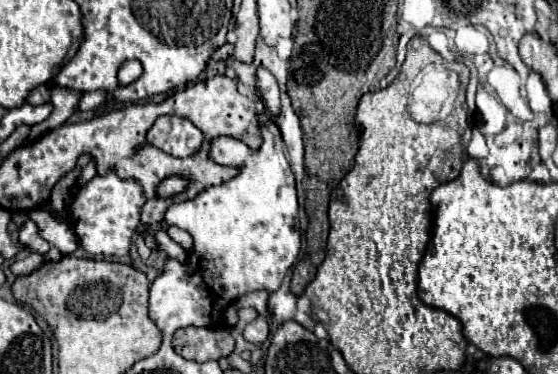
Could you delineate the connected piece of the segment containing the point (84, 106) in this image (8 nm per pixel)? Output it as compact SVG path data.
M95 90L95 92L85 92L83 96L81 96L81 102L79 102L79 110L93 110L93 108L97 108L99 104L103 104L105 100L107 100L107 92L103 92L103 90Z

